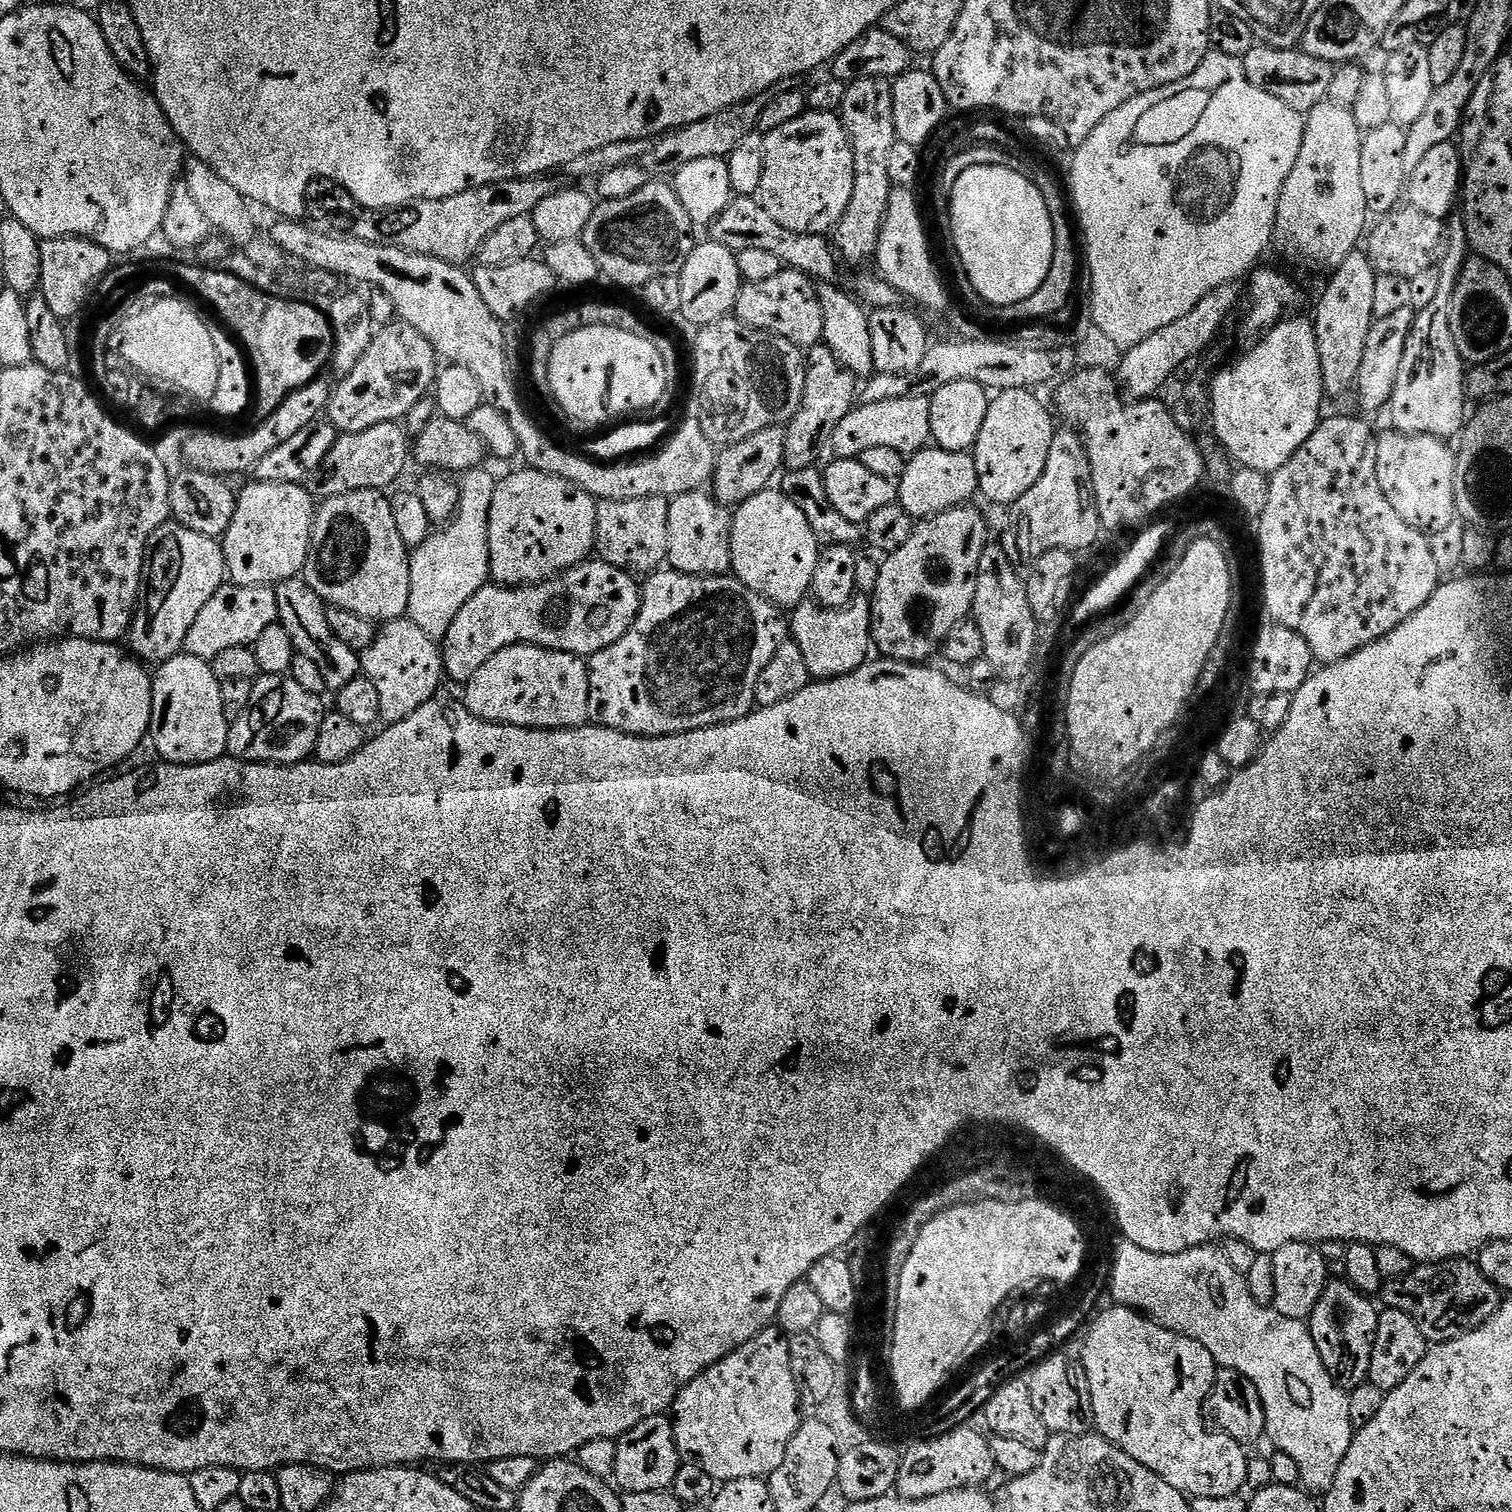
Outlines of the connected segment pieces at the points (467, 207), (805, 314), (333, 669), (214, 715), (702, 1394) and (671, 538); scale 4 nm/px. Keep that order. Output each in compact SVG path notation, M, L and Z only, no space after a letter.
M545 174L543 176L525 176L523 180L499 180L496 184L487 184L481 188L471 188L462 194L454 194L448 198L441 200L413 200L410 204L405 204L404 207L395 210L365 210L359 206L352 206L349 210L348 216L352 220L348 220L344 224L343 231L359 238L360 240L368 240L371 244L390 244L404 248L408 252L417 252L423 256L433 256L439 260L444 260L448 264L457 266L467 265L467 260L479 253L482 242L486 242L486 238L490 238L490 234L494 234L494 230L498 230L498 226L502 226L502 222L510 222L510 218L518 218L519 216L527 216L538 206L538 202L542 202L546 198L550 198L550 194L558 191L558 184L556 184L557 177L552 174Z
M782 270L774 278L766 278L766 282L748 284L738 301L738 308L739 311L745 312L743 315L749 321L764 316L764 327L766 327L770 324L770 308L776 304L786 308L786 324L784 332L780 335L782 338L786 338L792 344L802 342L802 350L812 350L816 343L819 345L823 341L824 311L816 296L816 284L811 276L797 270Z
M303 578L283 580L281 584L275 585L275 590L278 598L279 623L283 624L284 629L290 634L293 649L300 656L308 656L317 664L329 689L339 690L356 679L362 668L361 657L333 634L326 605L320 595Z
M177 654L171 656L170 659L163 661L159 665L160 668L154 672L152 676L152 726L150 729L150 744L156 747L156 752L160 755L161 761L169 764L209 764L212 760L221 759L228 752L228 733L230 731L230 720L228 724L228 716L224 713L224 692L220 689L220 680L216 677L216 672L212 669L213 665L206 660L200 660L197 656L187 654Z
M769 1326L753 1340L735 1348L726 1358L698 1374L698 1378L694 1378L680 1391L670 1409L674 1417L672 1425L676 1445L681 1457L698 1462L716 1482L766 1478L778 1470L778 1466L782 1466L782 1458L786 1458L786 1446L801 1426L800 1404L802 1393L792 1373L788 1340L779 1327Z
M697 490L671 497L668 506L668 559L675 571L689 572L692 576L718 576L732 567L732 518L733 513L707 491Z

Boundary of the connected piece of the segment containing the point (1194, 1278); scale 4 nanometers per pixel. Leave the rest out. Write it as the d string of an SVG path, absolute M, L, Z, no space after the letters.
M1205 1246L1182 1252L1182 1268L1186 1268L1186 1274L1182 1274L1182 1278L1176 1276L1176 1282L1182 1282L1176 1284L1176 1292L1182 1292L1178 1294L1182 1300L1176 1308L1172 1308L1170 1298L1166 1298L1160 1324L1179 1336L1197 1340L1206 1346L1206 1350L1210 1350L1221 1369L1238 1370L1258 1386L1266 1414L1264 1431L1267 1439L1280 1440L1280 1444L1292 1452L1291 1463L1300 1467L1299 1483L1309 1493L1327 1493L1334 1486L1334 1478L1338 1474L1338 1466L1342 1466L1342 1458L1346 1458L1346 1450L1350 1450L1352 1445L1354 1429L1350 1420L1348 1392L1326 1370L1307 1323L1286 1318L1275 1307L1260 1306L1252 1297L1245 1273L1236 1272L1235 1266L1214 1249Z

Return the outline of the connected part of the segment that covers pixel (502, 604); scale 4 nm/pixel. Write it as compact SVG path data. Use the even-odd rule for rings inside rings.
M589 558L583 564L577 564L575 568L567 569L563 574L557 575L555 578L547 581L548 588L540 588L544 586L486 586L482 590L478 590L478 594L474 594L474 598L470 598L470 602L466 602L466 606L462 606L462 610L458 610L458 618L454 618L454 622L450 626L447 636L442 642L442 651L444 654L444 670L449 677L460 682L467 682L478 669L485 664L490 658L494 658L494 654L498 654L498 650L510 647L511 644L537 644L540 648L549 648L555 652L573 652L574 655L581 658L590 658L594 653L601 652L603 648L609 648L614 642L618 642L630 630L630 626L636 620L636 616L640 612L640 602L642 599L642 588L638 583L637 577L633 573L616 568L612 564L607 564L599 558Z

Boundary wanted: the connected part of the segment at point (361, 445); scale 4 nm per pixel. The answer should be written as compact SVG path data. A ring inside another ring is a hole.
M399 423L370 426L365 432L337 435L334 446L326 458L306 481L310 495L315 498L337 496L363 488L388 490L404 472L404 463L410 460L410 436Z

